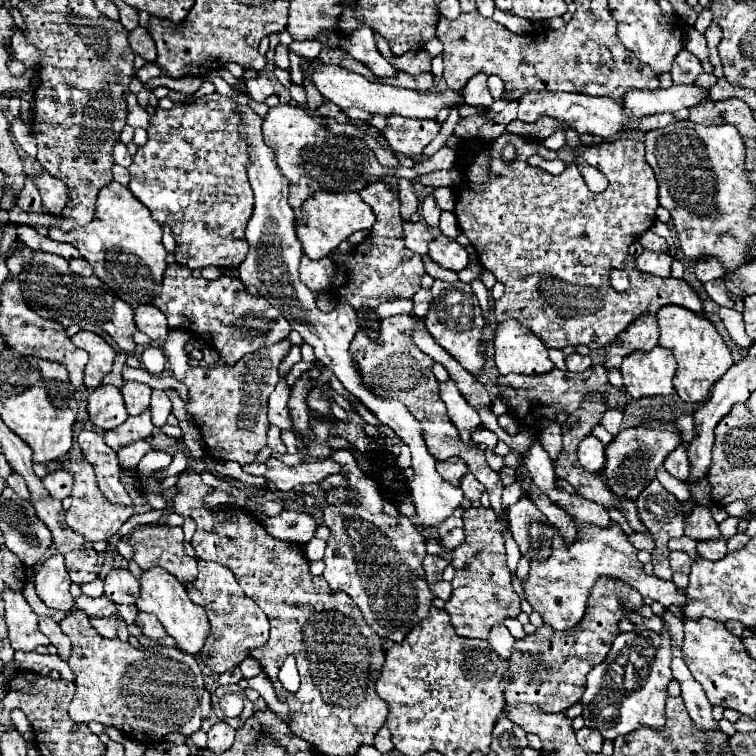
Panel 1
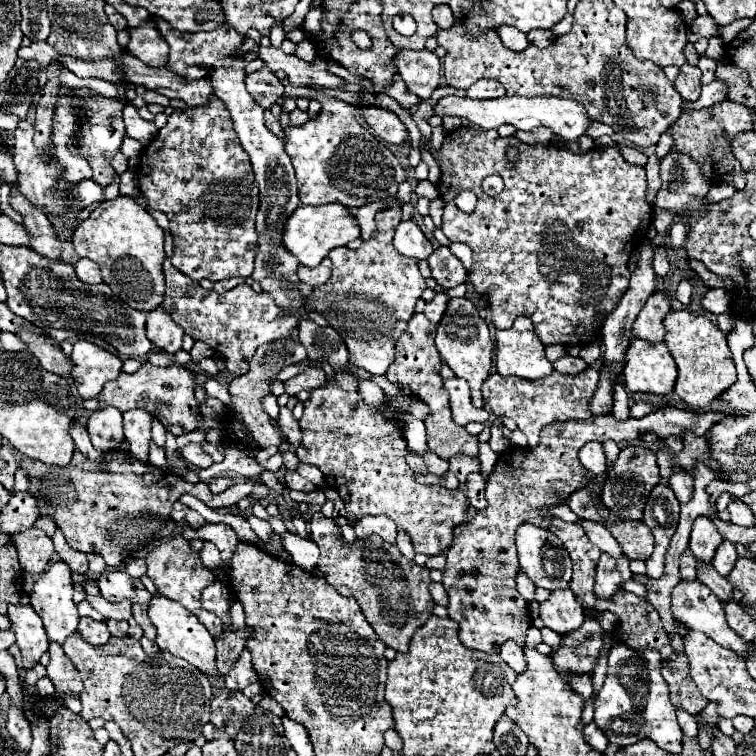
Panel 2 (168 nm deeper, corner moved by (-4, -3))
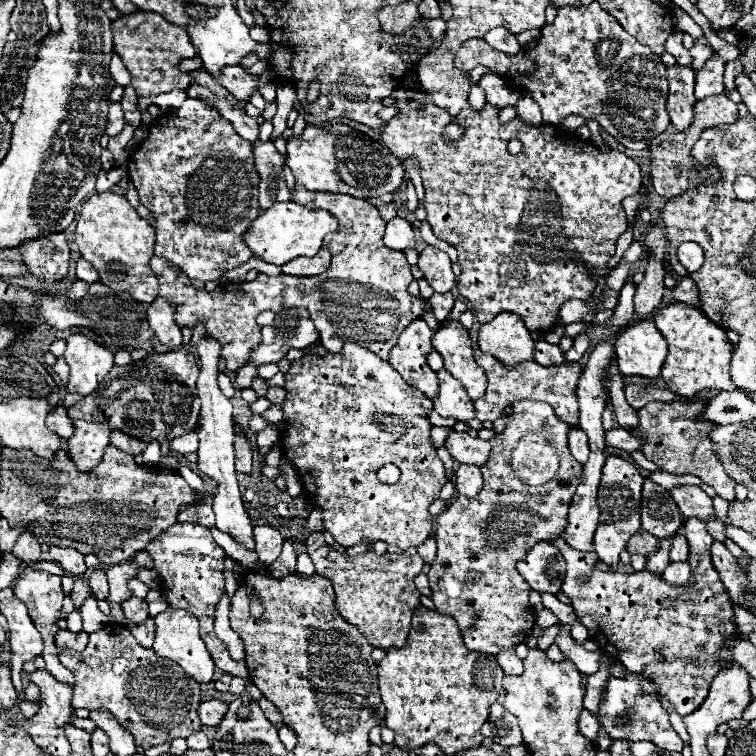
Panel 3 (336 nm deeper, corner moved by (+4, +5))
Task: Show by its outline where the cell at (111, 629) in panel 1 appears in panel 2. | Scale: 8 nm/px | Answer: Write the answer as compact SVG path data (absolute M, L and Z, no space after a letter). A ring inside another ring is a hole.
M81 617L77 631L79 631L81 639L91 645L105 645L111 637L107 625L101 621L93 621L91 617Z

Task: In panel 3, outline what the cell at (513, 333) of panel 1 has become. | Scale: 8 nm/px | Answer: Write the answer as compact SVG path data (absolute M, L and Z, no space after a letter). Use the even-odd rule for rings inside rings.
M499 313L493 321L481 325L479 347L505 367L517 367L535 355L535 341L517 313Z

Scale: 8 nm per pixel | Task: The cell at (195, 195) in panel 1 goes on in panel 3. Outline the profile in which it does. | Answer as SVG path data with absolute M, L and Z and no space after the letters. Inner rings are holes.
M187 99L177 111L157 117L149 127L149 137L139 143L127 163L131 183L141 203L155 215L155 255L177 265L189 279L217 281L225 271L251 259L251 249L243 241L253 221L259 217L257 185L259 175L251 159L251 143L235 133L233 125L199 99Z

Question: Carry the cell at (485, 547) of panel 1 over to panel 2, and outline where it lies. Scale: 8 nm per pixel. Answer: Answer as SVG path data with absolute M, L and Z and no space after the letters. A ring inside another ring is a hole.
M665 407L665 409L657 409L657 411L649 413L643 419L629 417L627 421L617 421L611 415L599 415L599 417L591 417L591 419L585 419L585 421L583 419L567 419L567 421L545 425L541 429L539 445L535 449L509 447L505 453L501 453L499 461L495 463L495 469L493 469L491 477L487 477L485 493L487 493L487 503L489 505L487 505L487 509L477 511L477 515L471 521L461 523L459 527L455 527L453 543L447 549L447 567L443 571L443 581L441 581L443 587L447 589L447 595L449 595L449 605L447 605L449 617L459 623L459 639L465 643L465 647L485 651L485 653L499 653L499 647L505 641L515 641L517 645L523 647L527 629L531 627L531 613L527 609L527 601L515 589L515 577L519 573L517 551L515 551L515 527L519 527L519 523L523 523L523 521L529 521L529 523L535 523L537 527L547 529L553 515L541 517L539 511L543 507L561 505L573 491L585 487L589 473L581 465L577 453L587 441L615 439L615 441L621 443L621 441L633 441L641 433L647 433L647 431L657 433L657 437L661 437L661 439L665 439L669 435L679 435L679 431L691 431L695 435L705 435L711 429L711 425L719 423L719 419L725 419L725 415L747 415L747 413L745 411L695 413L695 411L675 409L675 407Z

